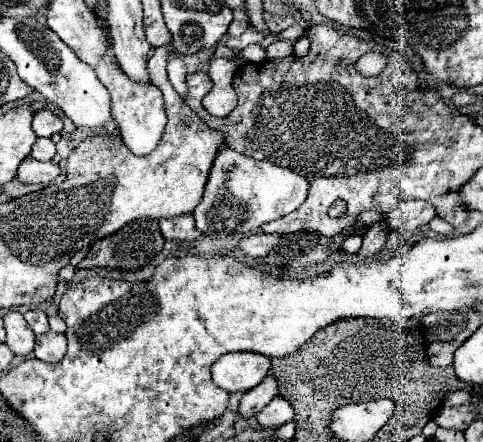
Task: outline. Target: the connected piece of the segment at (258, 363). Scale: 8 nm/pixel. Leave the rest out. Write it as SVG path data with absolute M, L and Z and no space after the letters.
M226 353L212 365L212 381L228 393L254 389L270 369L270 359L258 353Z

